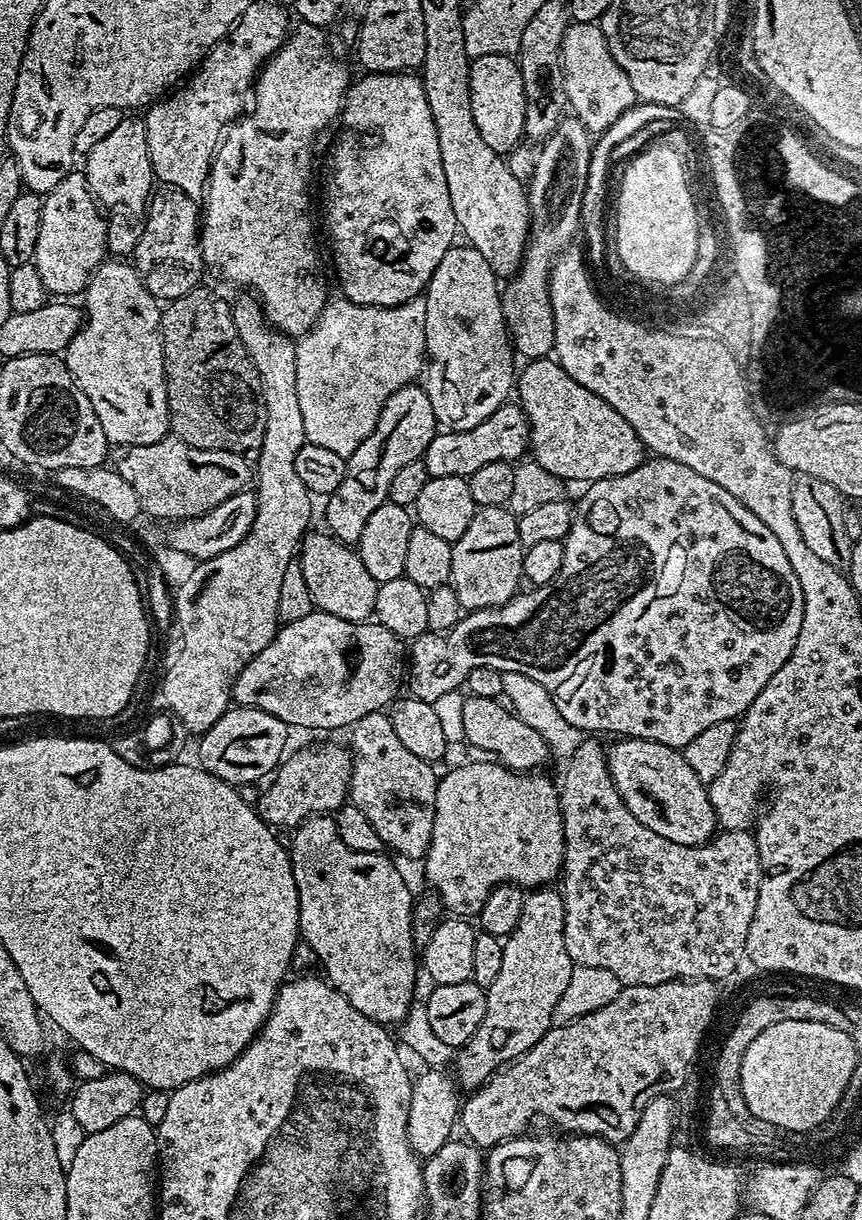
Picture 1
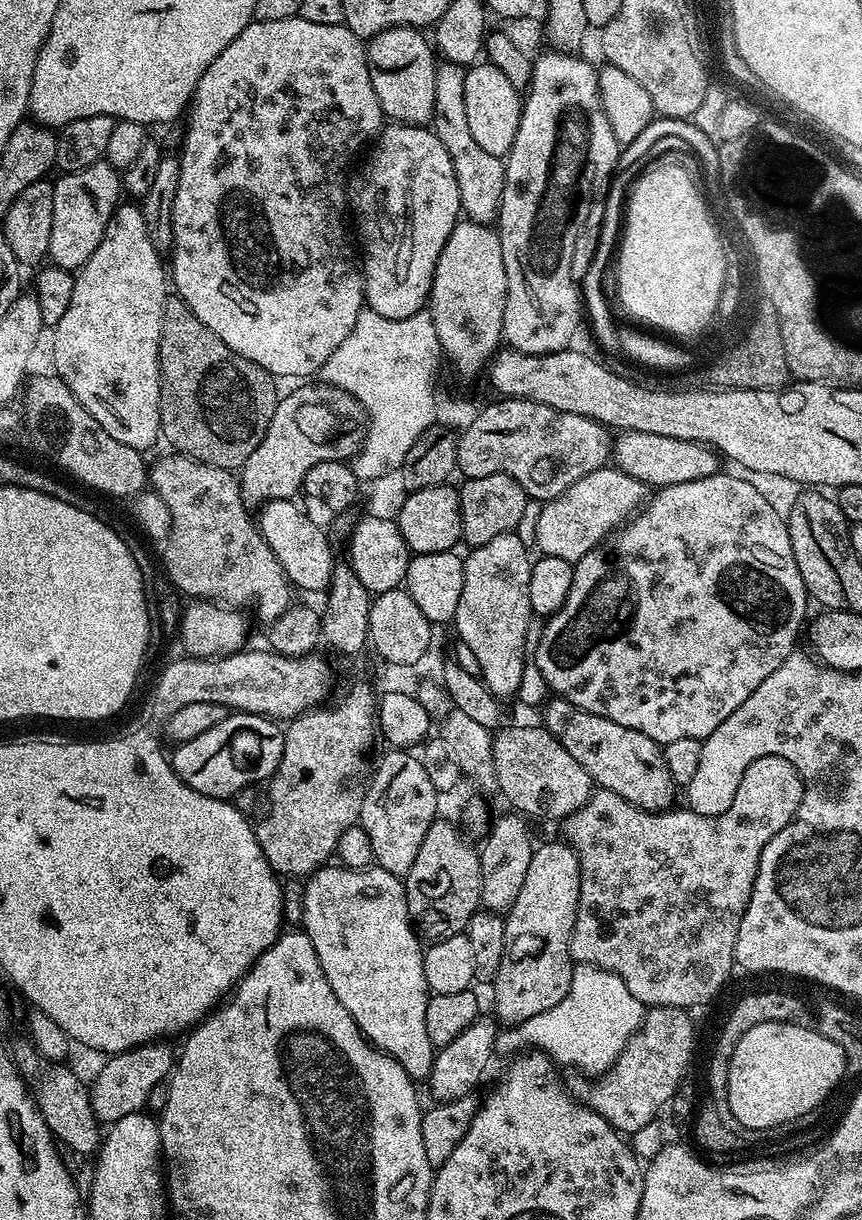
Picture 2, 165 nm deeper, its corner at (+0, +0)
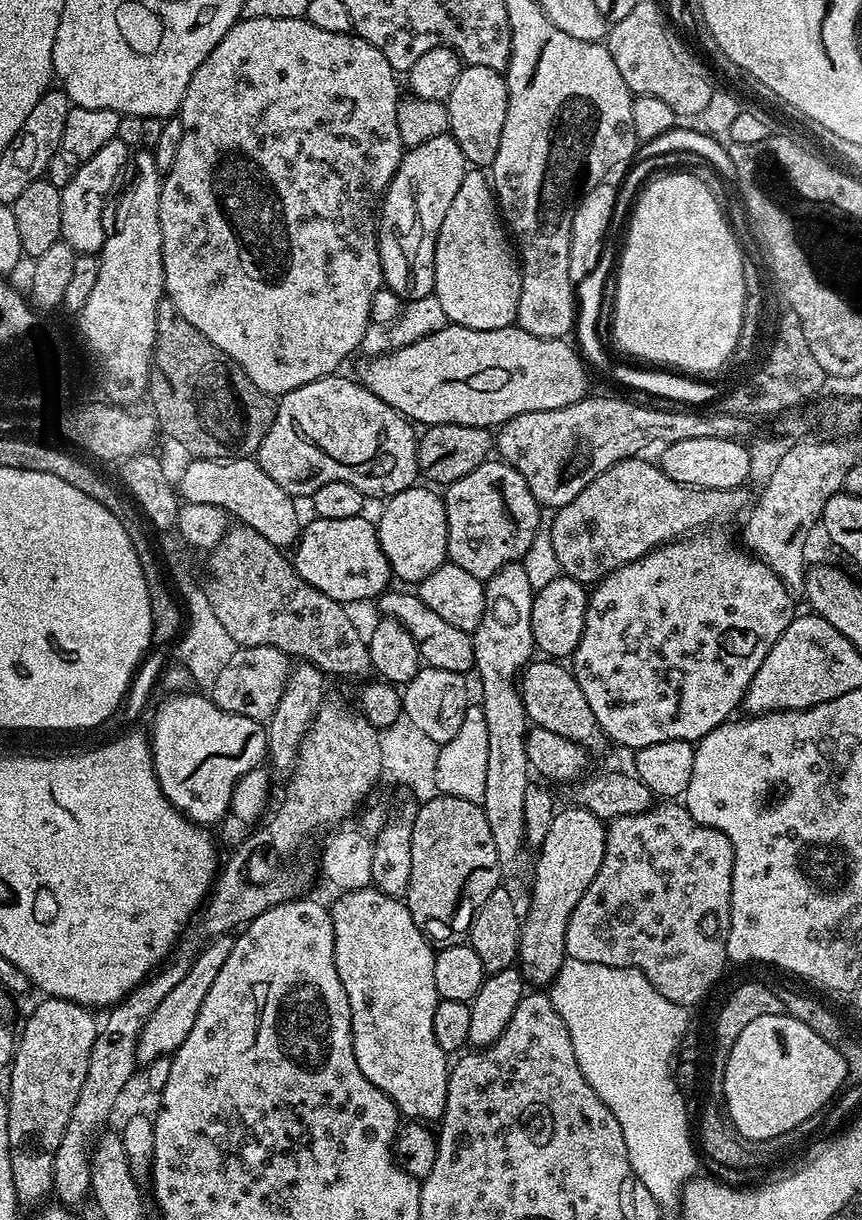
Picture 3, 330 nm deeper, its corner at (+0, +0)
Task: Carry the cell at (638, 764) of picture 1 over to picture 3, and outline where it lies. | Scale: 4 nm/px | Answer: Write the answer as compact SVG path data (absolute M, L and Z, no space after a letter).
M536 658L524 669L518 680L520 697L526 706L529 721L537 728L545 728L560 734L587 750L594 750L606 744L604 731L598 726L582 686L578 686L571 667L562 665L552 658Z

